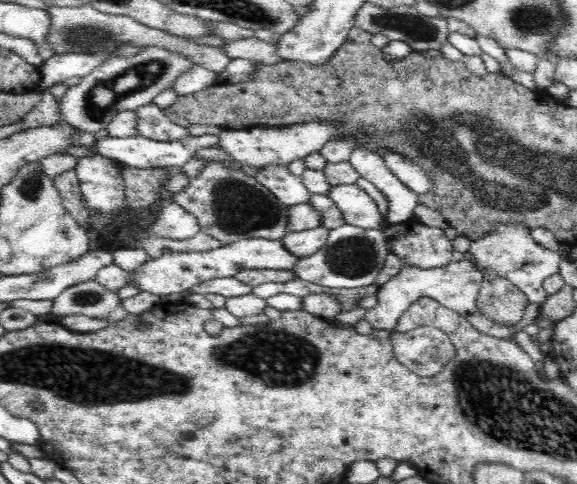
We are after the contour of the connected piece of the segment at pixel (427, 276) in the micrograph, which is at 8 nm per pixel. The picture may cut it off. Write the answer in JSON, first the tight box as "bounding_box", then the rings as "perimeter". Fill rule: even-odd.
{"bounding_box":[364,261,540,339],"perimeter":[[[451,261],[449,264],[439,268],[419,268],[414,266],[405,266],[403,263],[398,274],[391,277],[390,280],[379,287],[377,291],[377,304],[370,309],[366,309],[364,319],[371,324],[373,329],[387,329],[393,331],[397,320],[415,300],[421,297],[429,297],[438,300],[443,306],[460,314],[465,320],[468,320],[479,332],[495,336],[500,339],[511,339],[513,334],[522,330],[523,327],[534,322],[540,313],[540,308],[524,308],[525,322],[518,322],[512,325],[503,325],[493,321],[491,317],[483,315],[477,307],[478,294],[482,287],[484,274],[477,268],[475,262]]]}

